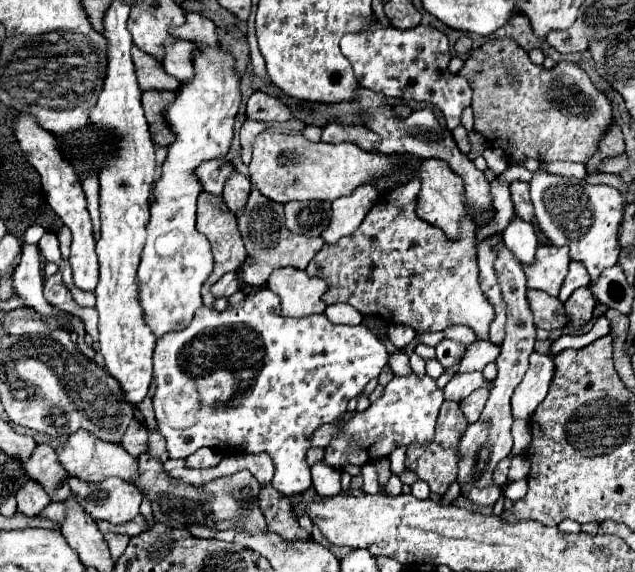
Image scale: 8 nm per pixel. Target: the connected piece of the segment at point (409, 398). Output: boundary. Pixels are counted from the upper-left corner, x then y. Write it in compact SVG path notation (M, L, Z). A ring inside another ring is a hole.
M414 373L406 377L394 377L376 403L372 403L364 413L354 413L354 417L342 425L340 435L326 447L324 463L336 469L342 469L348 463L362 467L364 463L372 463L384 455L390 455L400 445L432 441L442 401L444 391L438 389L436 381L428 375L424 379L418 379Z

